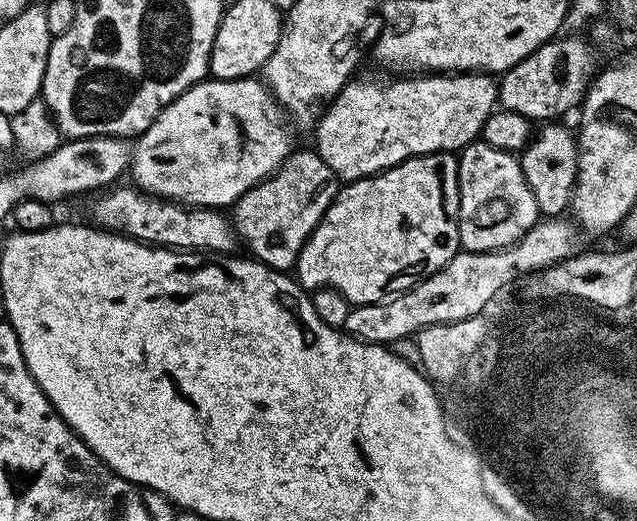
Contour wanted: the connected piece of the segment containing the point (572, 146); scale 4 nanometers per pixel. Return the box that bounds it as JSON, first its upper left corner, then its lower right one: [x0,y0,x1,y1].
[519,124,580,219]

